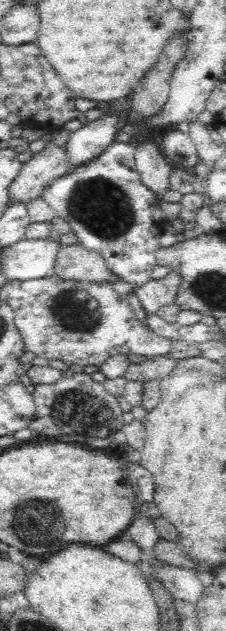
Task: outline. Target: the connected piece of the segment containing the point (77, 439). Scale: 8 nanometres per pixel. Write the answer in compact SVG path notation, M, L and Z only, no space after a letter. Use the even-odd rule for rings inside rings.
M68 371L58 382L32 385L31 391L37 414L29 429L38 437L54 437L64 443L76 443L92 450L102 449L114 445L115 434L126 425L117 397L108 393L103 383L96 383L85 372Z

